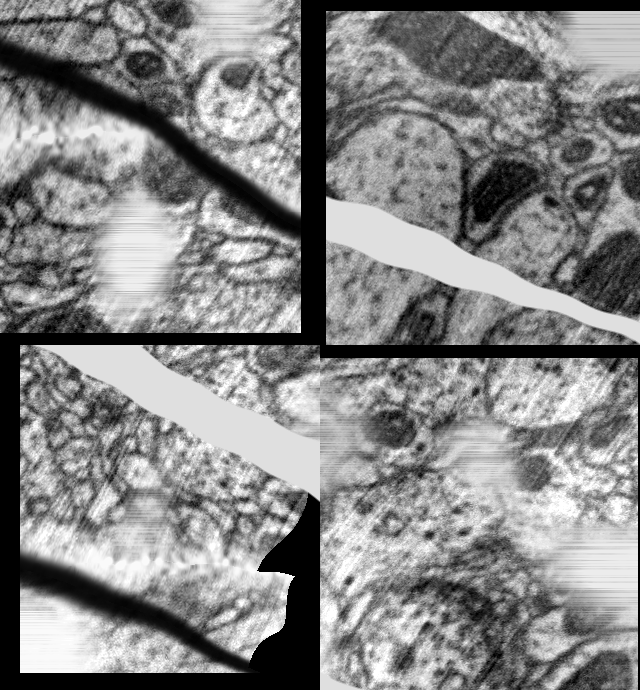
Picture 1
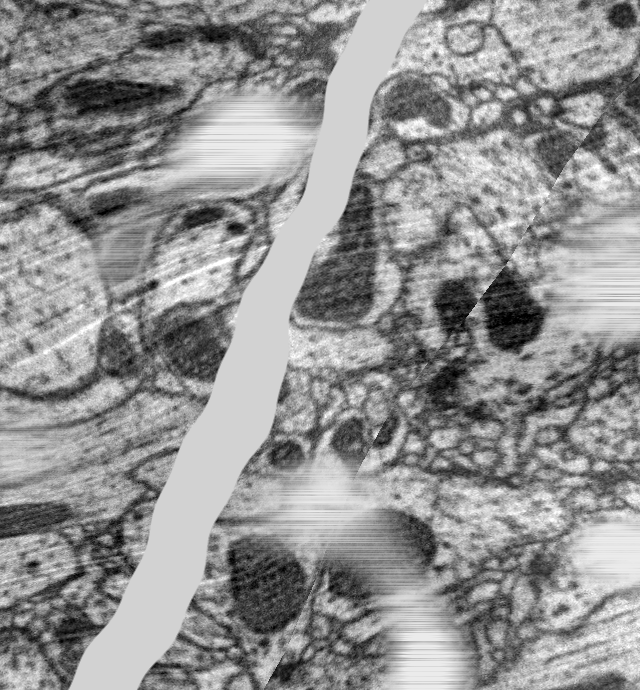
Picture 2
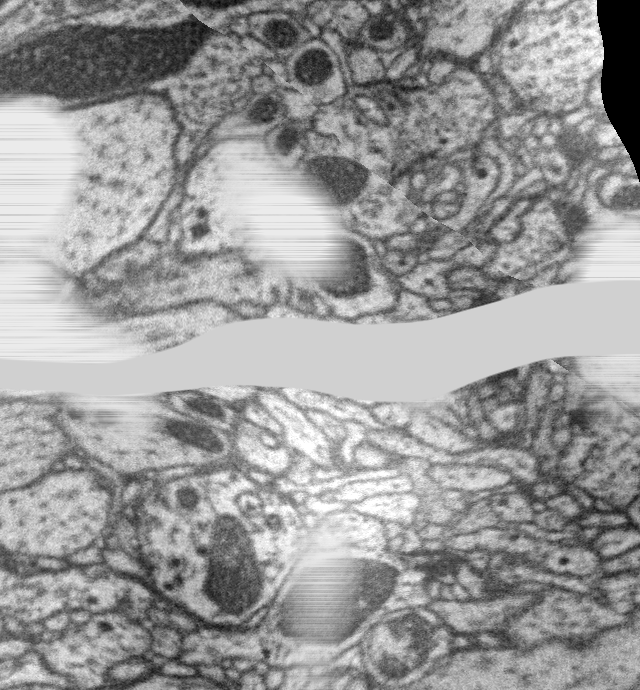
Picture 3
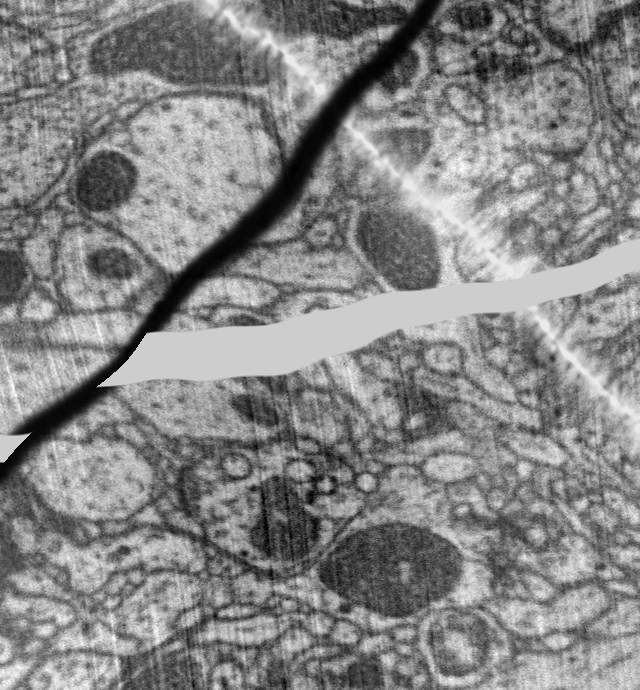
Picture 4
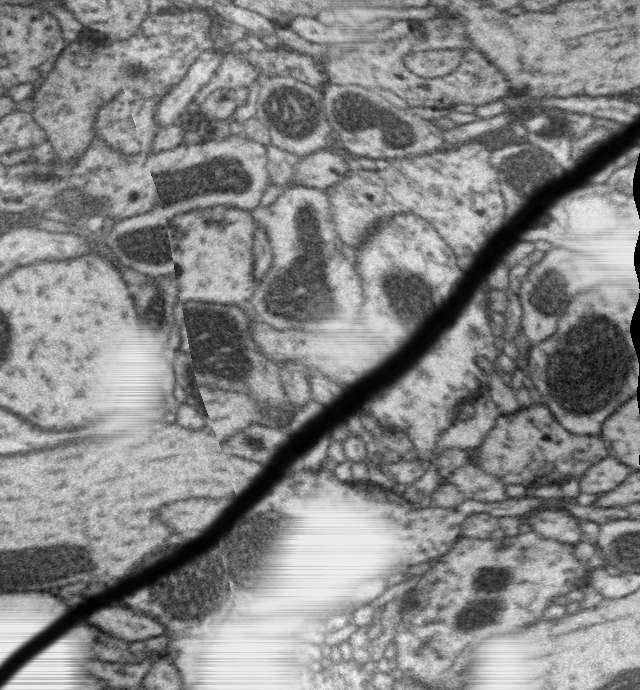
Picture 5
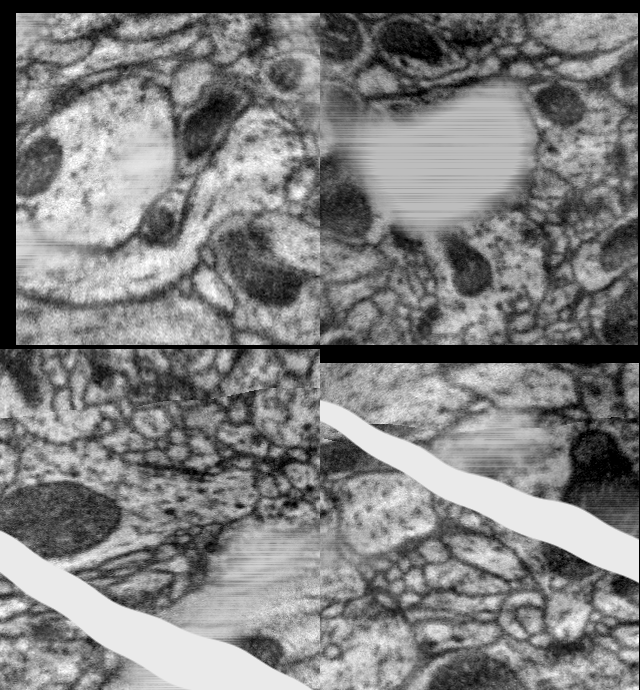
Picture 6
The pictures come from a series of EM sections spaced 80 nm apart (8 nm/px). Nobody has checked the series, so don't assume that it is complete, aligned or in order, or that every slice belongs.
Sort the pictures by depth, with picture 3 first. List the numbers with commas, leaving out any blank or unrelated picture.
3, 4, 1, 6, 2, 5

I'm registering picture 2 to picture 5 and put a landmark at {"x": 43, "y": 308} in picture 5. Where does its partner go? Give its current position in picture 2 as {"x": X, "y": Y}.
{"x": 2, "y": 271}

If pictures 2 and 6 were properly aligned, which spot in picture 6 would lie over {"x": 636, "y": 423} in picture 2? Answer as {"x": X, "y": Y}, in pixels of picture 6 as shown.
{"x": 312, "y": 397}

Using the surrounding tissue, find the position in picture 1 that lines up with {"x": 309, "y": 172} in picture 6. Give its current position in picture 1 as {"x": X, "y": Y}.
{"x": 580, "y": 247}

